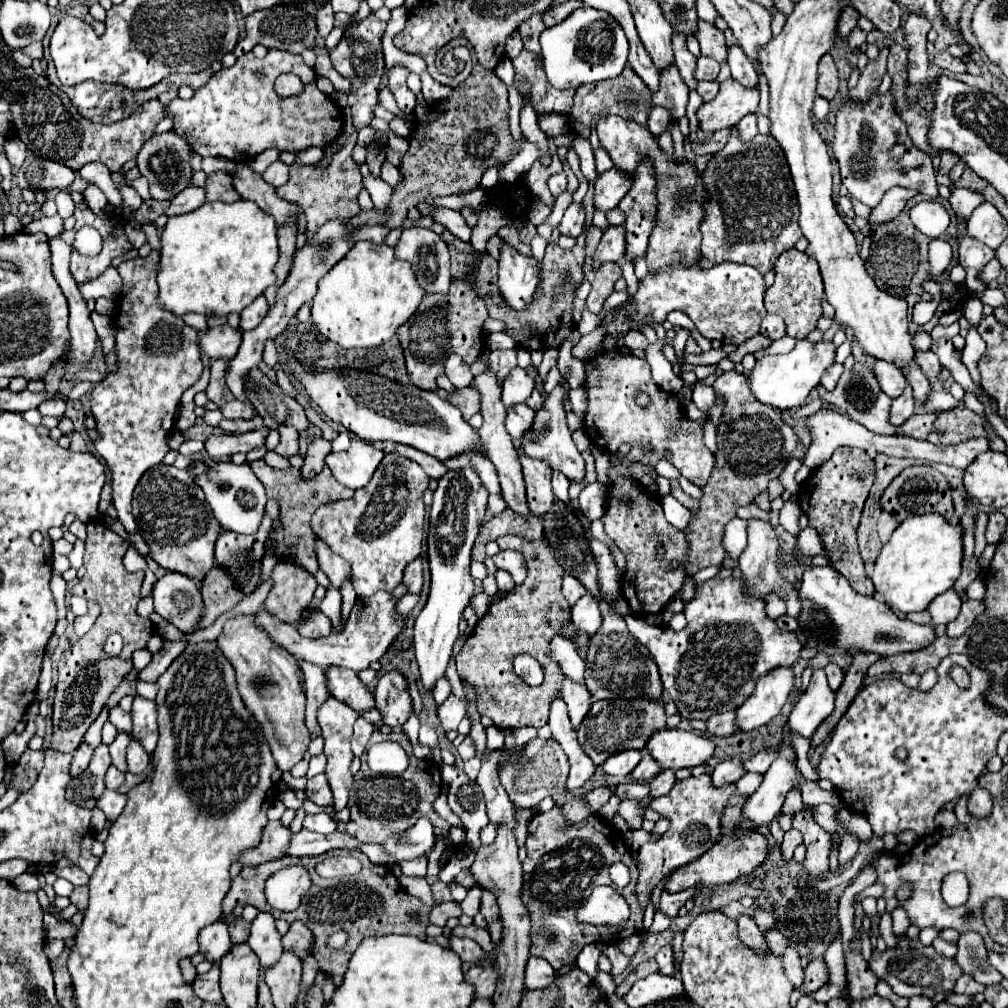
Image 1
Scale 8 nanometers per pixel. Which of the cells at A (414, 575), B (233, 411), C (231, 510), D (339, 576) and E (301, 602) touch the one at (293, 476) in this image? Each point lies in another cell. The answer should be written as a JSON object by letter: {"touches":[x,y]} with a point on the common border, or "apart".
{"A":"apart","B":"apart","C":{"touches":[259,480]},"D":{"touches":[316,553]},"E":{"touches":[299,565]}}

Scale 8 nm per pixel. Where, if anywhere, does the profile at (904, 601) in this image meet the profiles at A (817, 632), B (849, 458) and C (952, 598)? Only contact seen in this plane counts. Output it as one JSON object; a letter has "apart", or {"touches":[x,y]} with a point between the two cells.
{"A":{"touches":[884,602]},"B":{"touches":[873,585]},"C":{"touches":[936,597]}}

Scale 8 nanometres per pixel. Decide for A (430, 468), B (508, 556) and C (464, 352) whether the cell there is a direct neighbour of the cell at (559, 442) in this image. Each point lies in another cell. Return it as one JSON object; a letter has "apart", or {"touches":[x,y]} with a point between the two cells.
{"A":"apart","B":"apart","C":"apart"}

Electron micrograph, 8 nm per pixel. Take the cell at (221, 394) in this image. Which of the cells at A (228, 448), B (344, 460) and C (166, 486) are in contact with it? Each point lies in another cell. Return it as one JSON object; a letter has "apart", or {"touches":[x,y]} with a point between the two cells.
{"A":"apart","B":"apart","C":"apart"}

